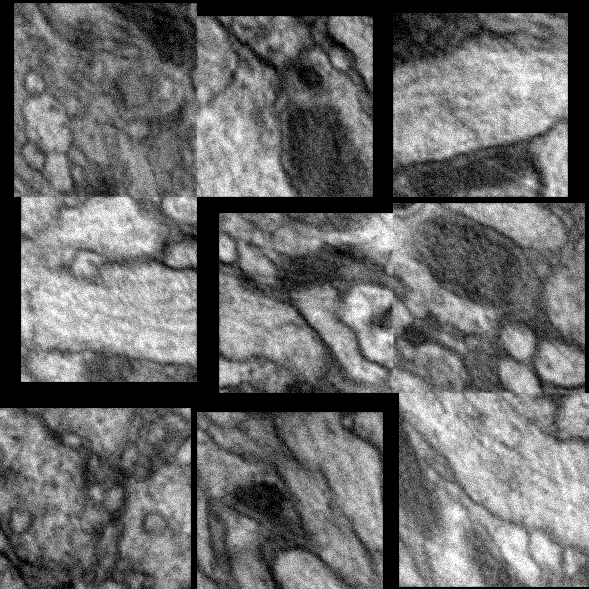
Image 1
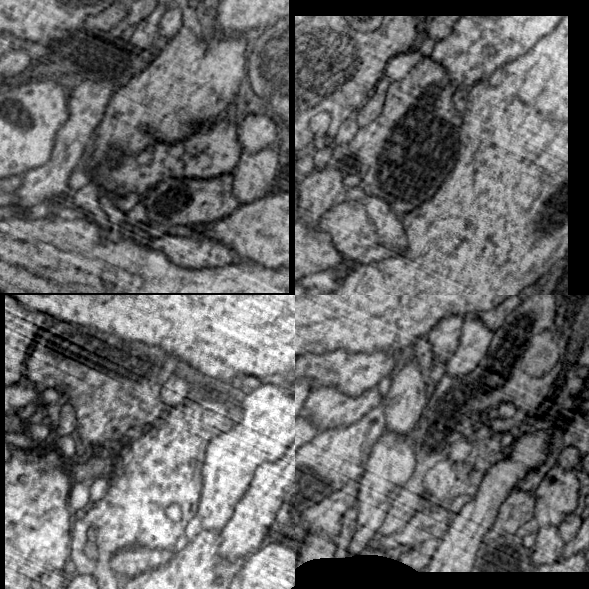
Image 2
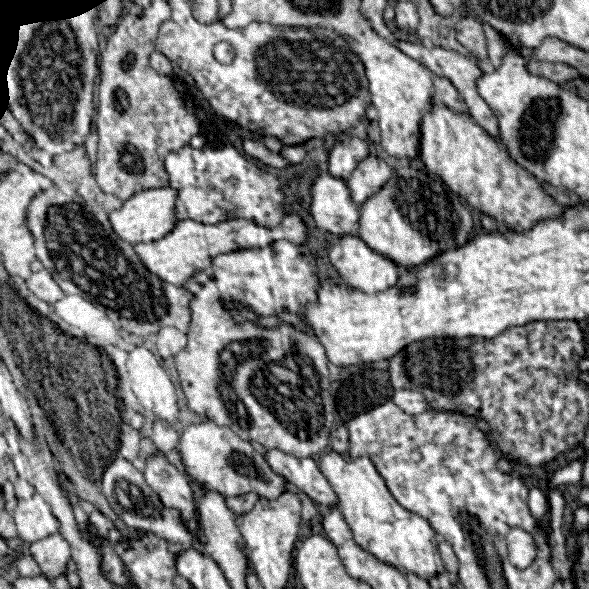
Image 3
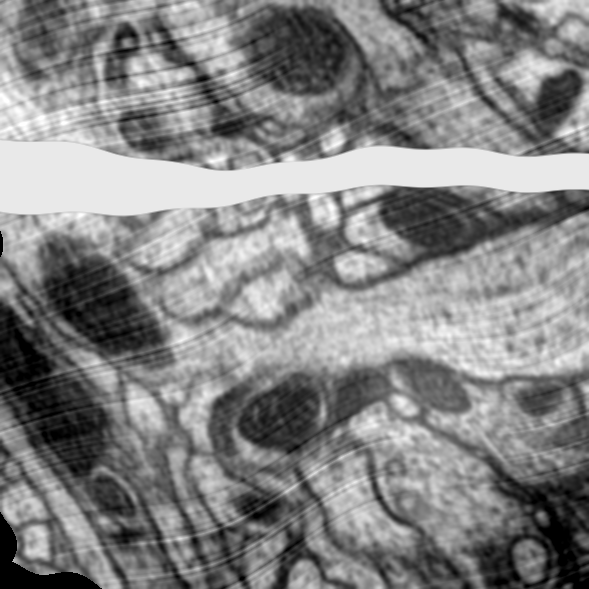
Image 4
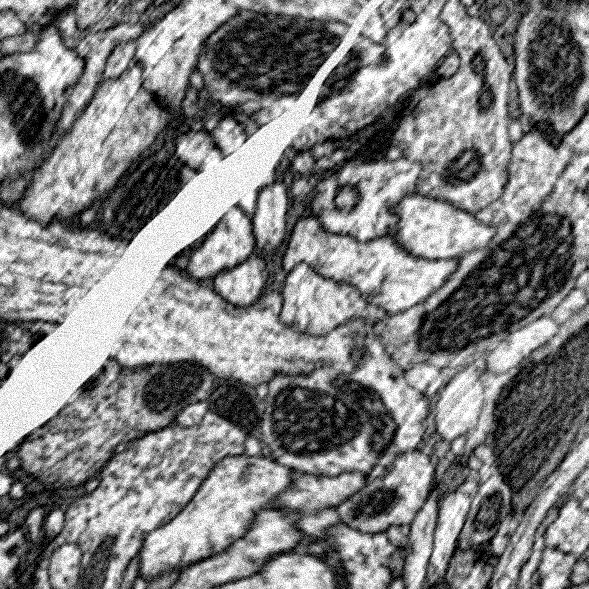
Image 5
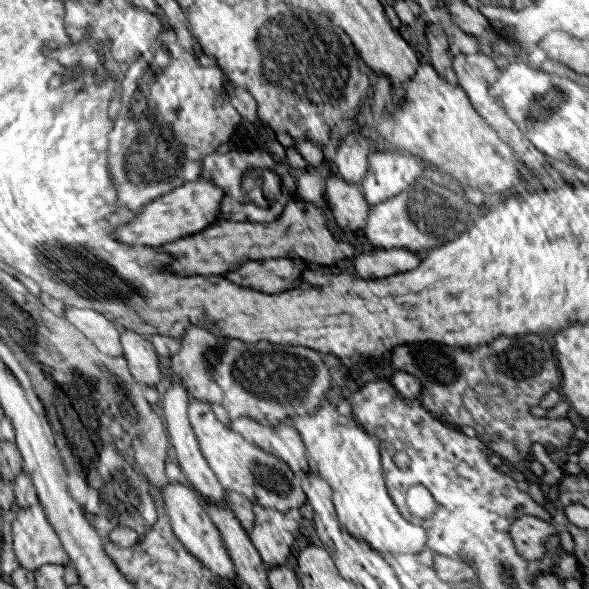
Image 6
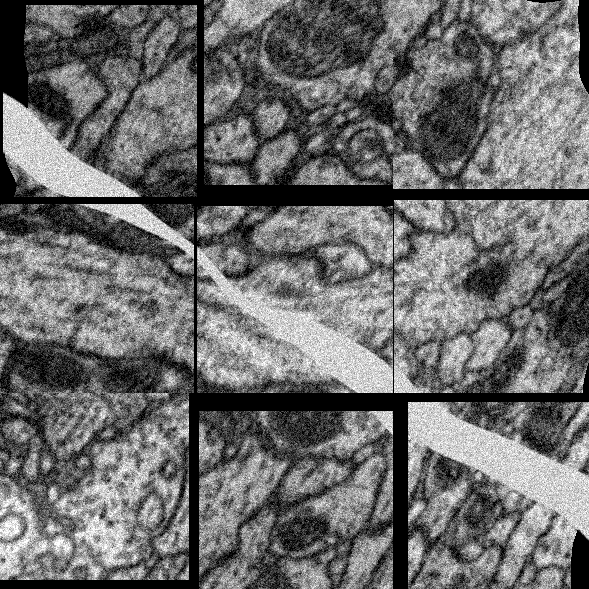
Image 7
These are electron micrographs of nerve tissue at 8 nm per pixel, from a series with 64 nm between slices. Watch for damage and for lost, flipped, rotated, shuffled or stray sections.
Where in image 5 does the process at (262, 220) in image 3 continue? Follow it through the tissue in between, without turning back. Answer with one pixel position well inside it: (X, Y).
(381, 186)

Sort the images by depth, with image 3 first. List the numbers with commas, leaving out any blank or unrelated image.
3, 5, 4, 6, 7, 1, 2

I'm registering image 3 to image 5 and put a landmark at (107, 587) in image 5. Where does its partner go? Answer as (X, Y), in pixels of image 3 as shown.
(472, 572)

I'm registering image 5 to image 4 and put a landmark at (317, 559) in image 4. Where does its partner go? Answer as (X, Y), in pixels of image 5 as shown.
(274, 555)

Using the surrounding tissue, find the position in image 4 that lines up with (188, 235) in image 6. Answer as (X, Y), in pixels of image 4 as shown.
(195, 257)

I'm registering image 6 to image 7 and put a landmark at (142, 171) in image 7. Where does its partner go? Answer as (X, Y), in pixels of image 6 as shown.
(463, 172)

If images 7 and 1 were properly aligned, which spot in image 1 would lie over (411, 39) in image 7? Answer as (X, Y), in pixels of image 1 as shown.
(361, 75)

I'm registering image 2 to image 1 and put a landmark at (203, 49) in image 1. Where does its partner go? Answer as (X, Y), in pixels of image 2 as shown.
(549, 67)

